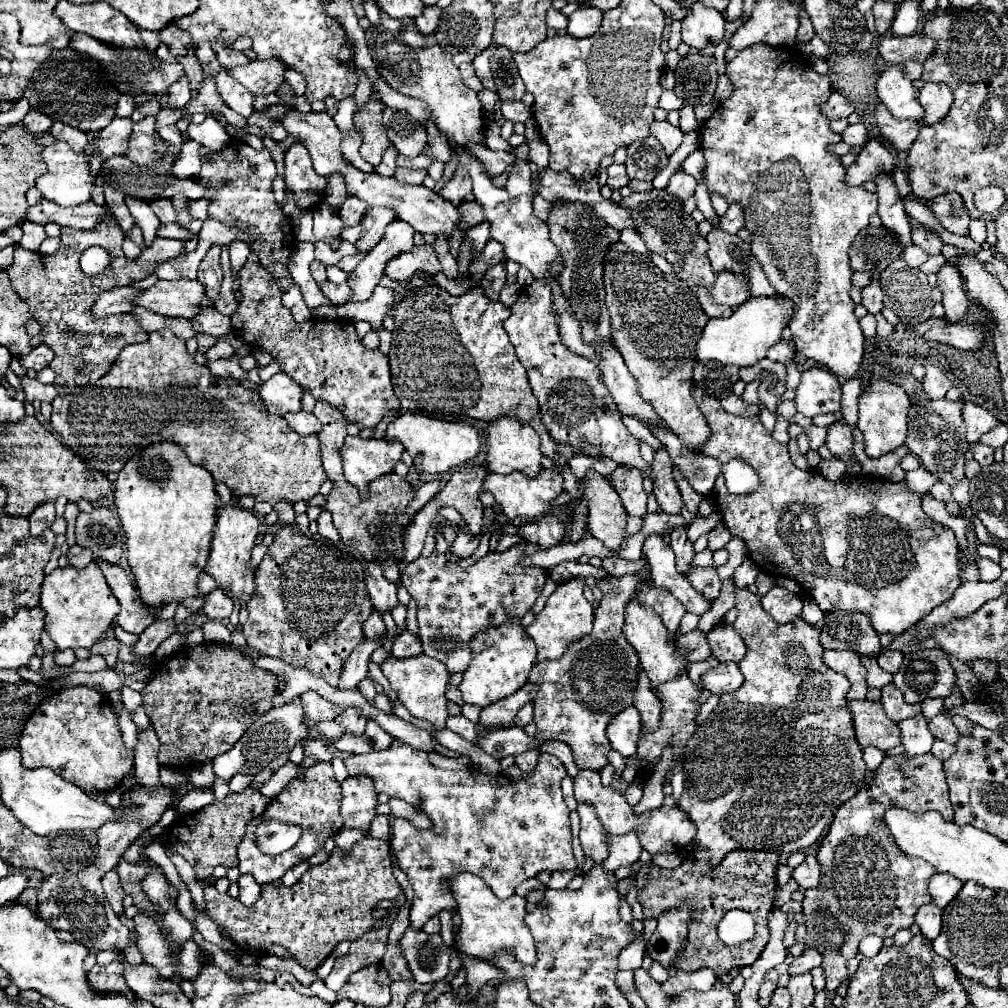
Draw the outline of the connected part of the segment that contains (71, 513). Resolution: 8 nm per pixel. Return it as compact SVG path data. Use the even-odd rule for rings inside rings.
M69 502L67 504L67 508L65 508L65 520L67 520L67 544L69 546L73 546L75 544L75 518L77 518L77 514L79 514L79 508L77 508L77 504L73 504L73 502Z

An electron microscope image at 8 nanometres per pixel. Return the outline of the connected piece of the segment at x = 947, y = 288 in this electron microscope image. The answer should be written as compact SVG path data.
M945 264L937 272L937 284L943 292L943 306L945 306L945 318L949 322L961 322L967 316L969 310L969 298L963 290L961 276L955 266Z

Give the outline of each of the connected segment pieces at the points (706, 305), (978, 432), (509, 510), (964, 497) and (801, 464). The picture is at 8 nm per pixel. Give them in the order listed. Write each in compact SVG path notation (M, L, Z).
M699 288L697 290L697 298L699 298L699 304L701 304L701 308L705 310L705 314L709 318L729 318L733 314L733 308L729 308L725 304L723 306L717 304L707 288Z
M971 402L963 404L961 416L963 416L965 428L967 428L967 434L965 434L967 442L977 442L985 432L989 432L997 424L997 418L991 412L987 412L985 408L975 406Z
M545 470L541 472L541 476L529 478L523 472L511 472L511 474L489 474L483 484L481 484L481 492L491 492L493 498L497 500L499 508L503 510L503 514L509 520L519 520L519 522L531 522L535 518L545 516L551 510L551 500L561 492L563 488L563 478L559 476L559 472L555 470Z
M965 477L952 488L952 495L958 504L970 506L969 486L970 480Z
M791 438L787 446L789 446L789 454L791 454L793 464L795 464L797 468L801 468L801 470L811 470L811 466L809 466L807 458L805 458L805 456L799 452L799 448L797 448L797 440L795 440L795 438Z

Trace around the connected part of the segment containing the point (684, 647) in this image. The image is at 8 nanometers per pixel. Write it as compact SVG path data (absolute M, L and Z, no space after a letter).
M691 630L687 634L679 634L675 644L677 644L679 652L691 662L701 662L711 656L711 648L701 630Z

